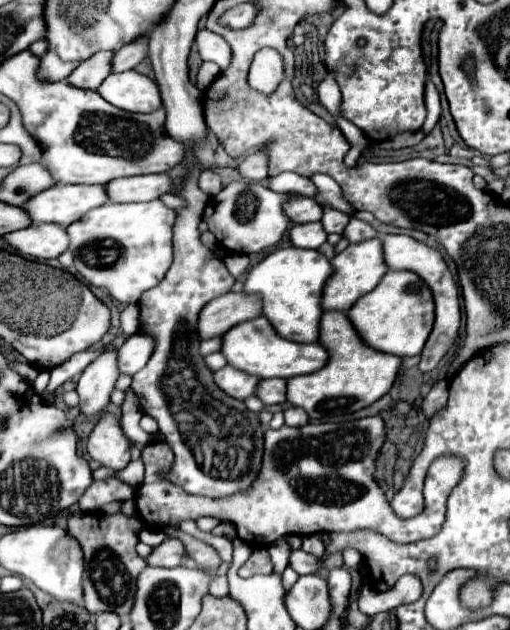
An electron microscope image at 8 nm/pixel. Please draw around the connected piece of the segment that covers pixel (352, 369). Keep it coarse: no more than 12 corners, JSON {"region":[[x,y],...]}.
{"region":[[345,312],[323,314],[327,366],[287,380],[311,420],[363,410],[401,358],[367,346]]}

